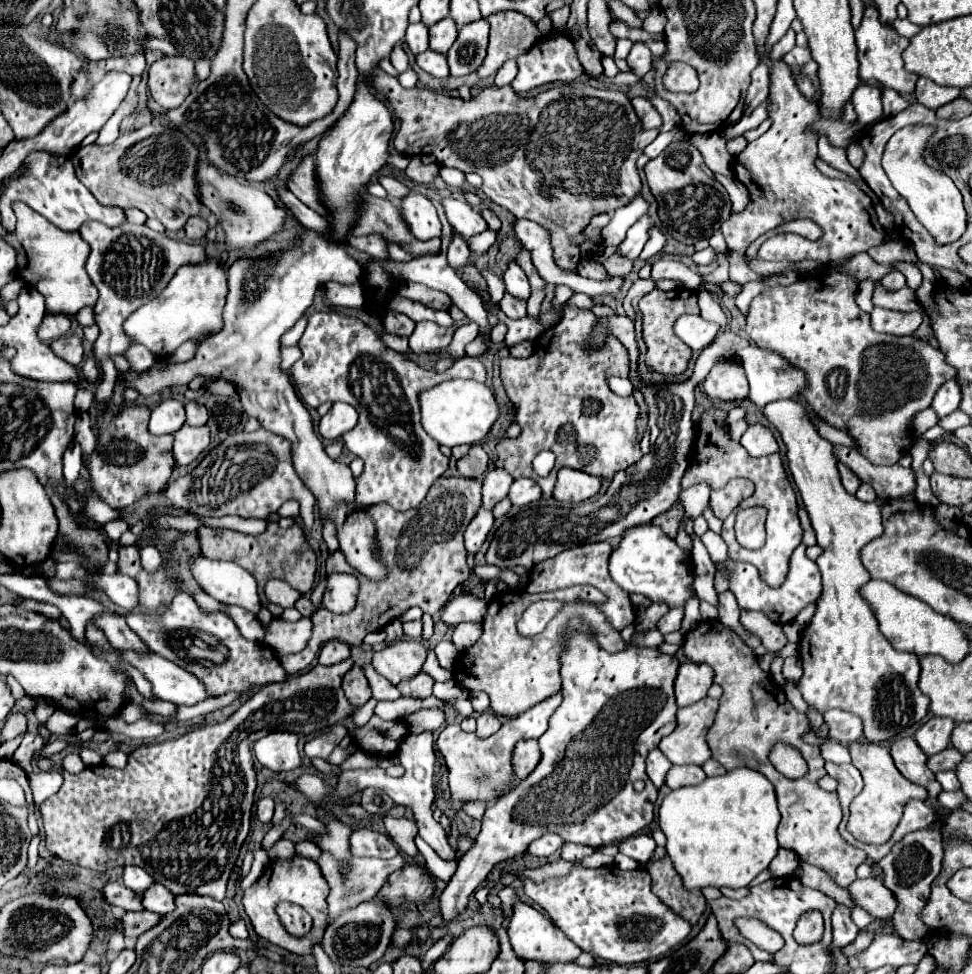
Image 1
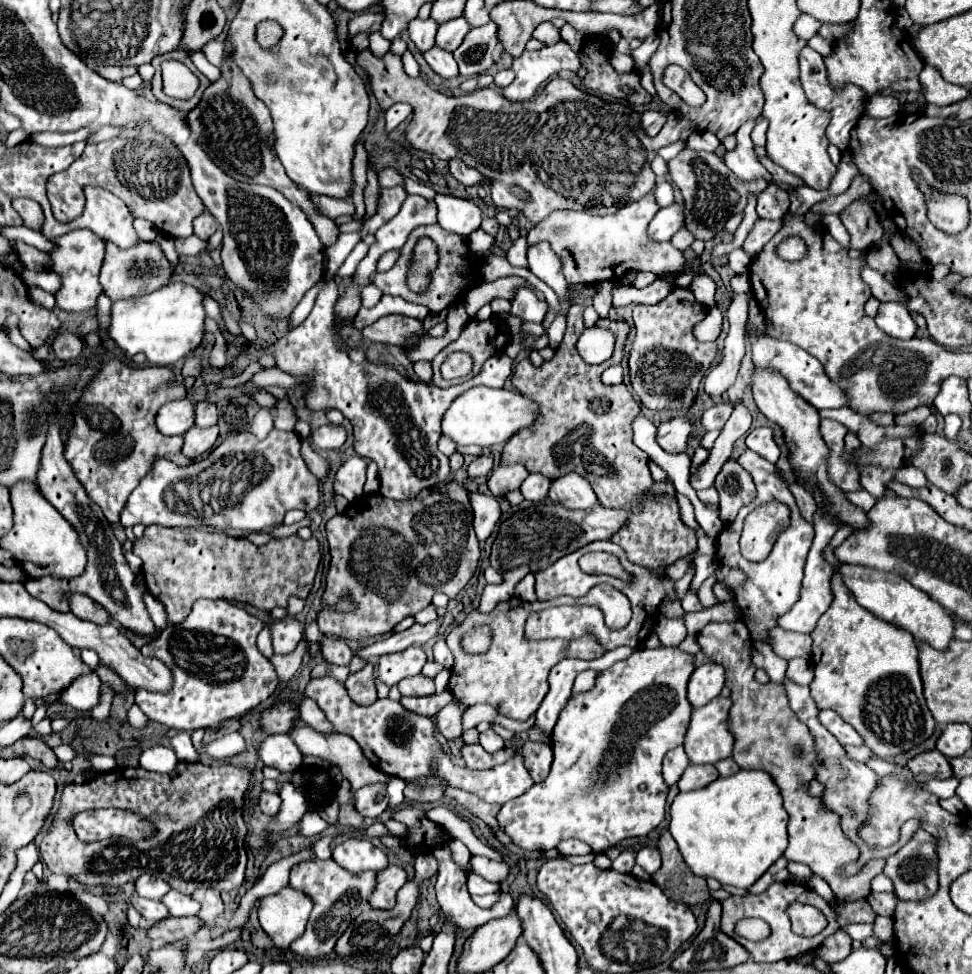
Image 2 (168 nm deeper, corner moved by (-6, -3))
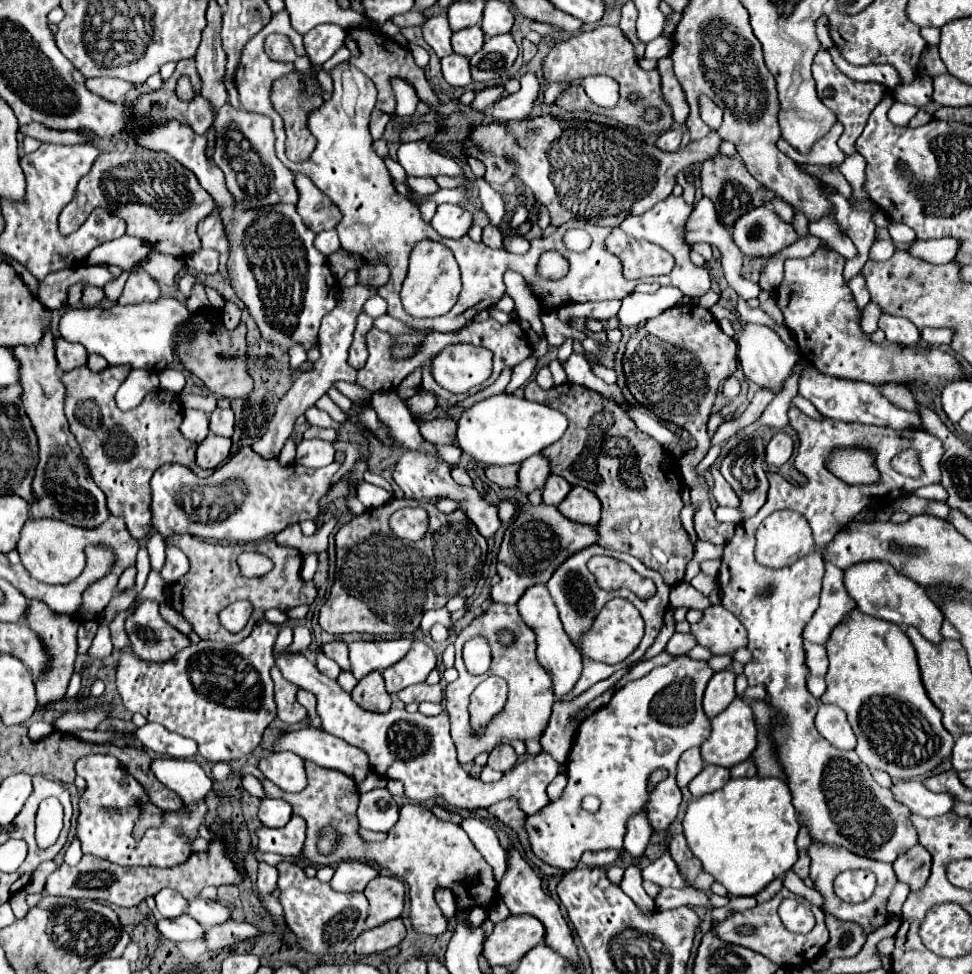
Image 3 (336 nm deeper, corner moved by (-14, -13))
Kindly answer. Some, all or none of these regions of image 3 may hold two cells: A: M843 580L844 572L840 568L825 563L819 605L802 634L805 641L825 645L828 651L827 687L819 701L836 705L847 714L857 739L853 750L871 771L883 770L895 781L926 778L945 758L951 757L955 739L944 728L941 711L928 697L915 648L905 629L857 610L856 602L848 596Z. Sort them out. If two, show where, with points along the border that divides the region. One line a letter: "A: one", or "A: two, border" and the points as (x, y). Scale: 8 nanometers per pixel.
A: two, border (856, 609), (831, 632), (827, 642), (824, 644)

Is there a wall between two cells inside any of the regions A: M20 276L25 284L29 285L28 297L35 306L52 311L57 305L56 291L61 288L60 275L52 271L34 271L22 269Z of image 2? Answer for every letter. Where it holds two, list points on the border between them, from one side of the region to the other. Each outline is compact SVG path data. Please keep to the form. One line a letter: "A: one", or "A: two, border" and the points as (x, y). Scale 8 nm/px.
A: two, border (29, 287), (39, 286), (54, 295)

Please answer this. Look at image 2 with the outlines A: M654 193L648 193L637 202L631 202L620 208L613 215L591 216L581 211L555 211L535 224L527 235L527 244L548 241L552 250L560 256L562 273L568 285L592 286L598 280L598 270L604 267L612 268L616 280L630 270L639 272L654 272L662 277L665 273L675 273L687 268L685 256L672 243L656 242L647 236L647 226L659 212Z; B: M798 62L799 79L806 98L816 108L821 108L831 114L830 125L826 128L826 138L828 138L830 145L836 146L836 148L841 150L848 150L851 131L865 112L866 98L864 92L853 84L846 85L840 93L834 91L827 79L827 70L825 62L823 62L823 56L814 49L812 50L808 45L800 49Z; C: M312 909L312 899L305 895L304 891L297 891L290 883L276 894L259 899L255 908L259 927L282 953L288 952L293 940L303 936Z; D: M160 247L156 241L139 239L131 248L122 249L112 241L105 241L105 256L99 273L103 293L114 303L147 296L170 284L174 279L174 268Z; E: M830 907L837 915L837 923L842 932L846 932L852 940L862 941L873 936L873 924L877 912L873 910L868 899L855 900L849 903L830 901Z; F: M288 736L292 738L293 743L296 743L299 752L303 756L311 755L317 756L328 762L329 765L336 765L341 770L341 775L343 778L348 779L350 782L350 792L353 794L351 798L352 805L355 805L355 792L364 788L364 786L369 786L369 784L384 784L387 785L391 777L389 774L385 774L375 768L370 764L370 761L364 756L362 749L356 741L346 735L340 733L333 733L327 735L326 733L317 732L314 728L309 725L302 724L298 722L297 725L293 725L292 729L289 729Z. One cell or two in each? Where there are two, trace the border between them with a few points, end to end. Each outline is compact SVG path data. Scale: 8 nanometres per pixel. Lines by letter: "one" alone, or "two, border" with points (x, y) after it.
A: one
B: one
C: one
D: one
E: two, border (870, 925), (863, 922), (849, 921), (839, 927)
F: one

